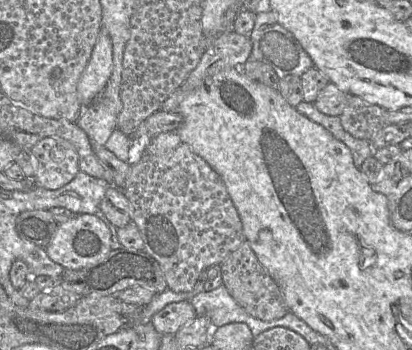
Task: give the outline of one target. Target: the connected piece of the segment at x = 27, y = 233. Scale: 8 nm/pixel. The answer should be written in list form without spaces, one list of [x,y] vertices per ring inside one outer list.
[[[49,210],[24,211],[16,218],[16,230],[19,237],[45,248],[57,229]]]

